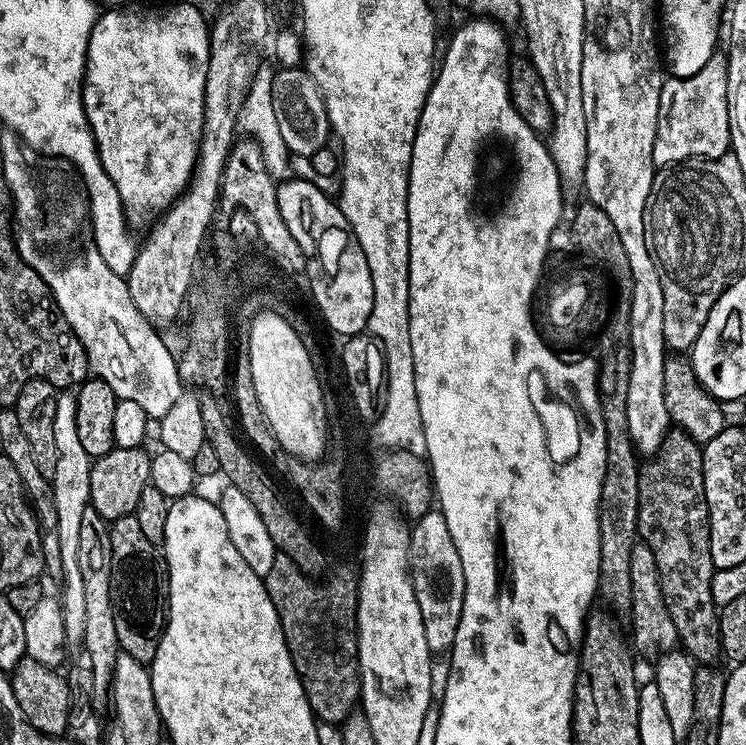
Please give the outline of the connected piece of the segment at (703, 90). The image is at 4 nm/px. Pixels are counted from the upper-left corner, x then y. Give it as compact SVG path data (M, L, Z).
M717 54L694 74L685 80L665 79L660 91L660 113L656 127L656 141L652 151L652 162L657 169L663 170L674 164L683 164L693 160L716 160L719 156L729 155L730 130L728 129L728 103L726 102L726 74L728 61Z

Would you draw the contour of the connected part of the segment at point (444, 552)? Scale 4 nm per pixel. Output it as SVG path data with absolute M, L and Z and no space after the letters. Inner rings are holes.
M431 510L424 517L417 519L410 528L412 547L410 549L410 567L414 598L418 600L418 610L422 612L422 626L426 630L426 646L434 654L444 654L451 649L454 638L458 634L458 622L462 618L462 602L466 594L466 578L462 570L462 558L458 558L458 546L454 546L454 538L450 538L450 526L446 526L446 518L438 510Z

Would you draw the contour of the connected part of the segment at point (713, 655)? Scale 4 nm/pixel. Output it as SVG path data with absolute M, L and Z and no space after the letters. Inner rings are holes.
M681 430L669 431L660 449L640 468L638 490L639 539L652 551L660 576L662 598L674 622L679 647L699 665L711 665L721 655L718 609L712 597L712 559L708 503L704 493L704 453Z

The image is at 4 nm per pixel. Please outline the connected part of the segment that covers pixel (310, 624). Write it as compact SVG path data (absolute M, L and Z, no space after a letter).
M278 554L270 565L270 574L262 577L266 594L278 610L278 622L302 682L306 702L317 721L340 726L357 707L360 698L360 663L352 648L353 587L342 579L324 591L312 590L311 582L302 582L298 566Z

